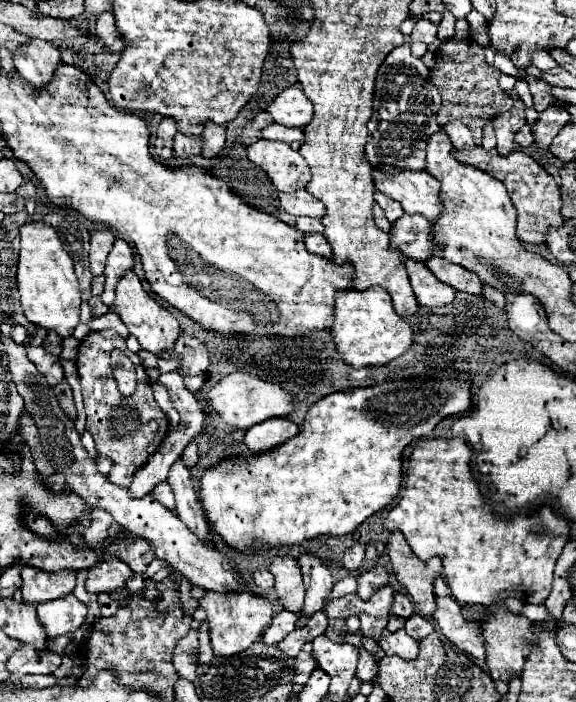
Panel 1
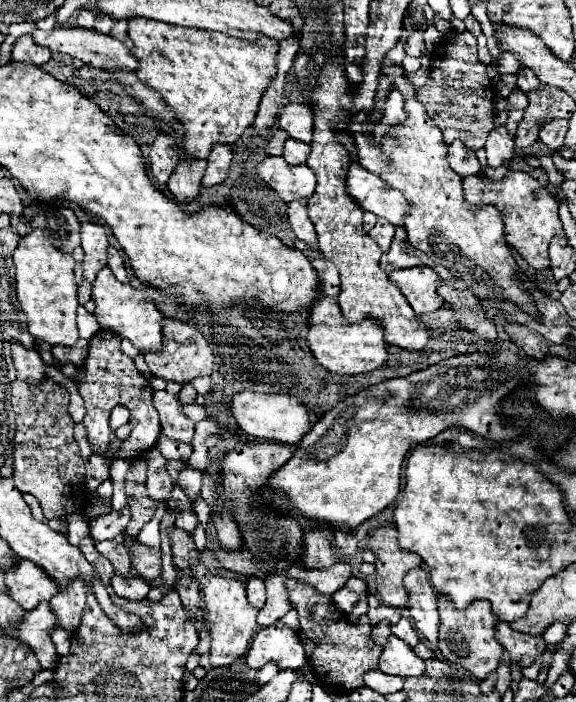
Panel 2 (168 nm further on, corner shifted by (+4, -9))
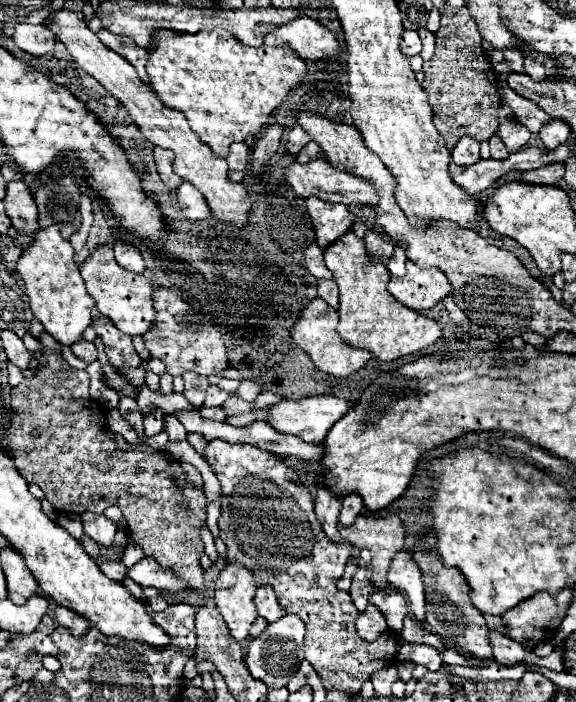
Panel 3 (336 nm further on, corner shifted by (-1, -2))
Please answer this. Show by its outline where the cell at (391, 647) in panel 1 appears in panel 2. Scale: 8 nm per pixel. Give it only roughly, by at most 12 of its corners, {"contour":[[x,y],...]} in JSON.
{"contour":[[391,635],[379,657],[387,675],[419,677],[425,663]]}

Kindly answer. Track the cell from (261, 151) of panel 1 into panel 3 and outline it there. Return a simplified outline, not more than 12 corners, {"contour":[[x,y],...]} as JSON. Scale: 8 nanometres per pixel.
{"contour":[[326,158],[284,168],[302,198],[376,206],[378,192]]}

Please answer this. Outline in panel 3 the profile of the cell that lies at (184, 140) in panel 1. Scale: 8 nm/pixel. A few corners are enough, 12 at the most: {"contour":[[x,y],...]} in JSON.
{"contour":[[186,180],[176,190],[182,214],[190,220],[212,216],[204,196]]}

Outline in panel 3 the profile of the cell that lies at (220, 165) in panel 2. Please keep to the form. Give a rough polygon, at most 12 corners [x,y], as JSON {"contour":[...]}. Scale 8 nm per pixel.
{"contour":[[234,142],[228,162],[228,178],[242,182],[248,162],[248,146]]}

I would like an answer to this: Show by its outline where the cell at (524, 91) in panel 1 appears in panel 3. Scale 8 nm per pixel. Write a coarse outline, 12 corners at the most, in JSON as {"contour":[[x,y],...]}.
{"contour":[[518,120],[500,124],[498,134],[510,152],[524,148],[532,132]]}

